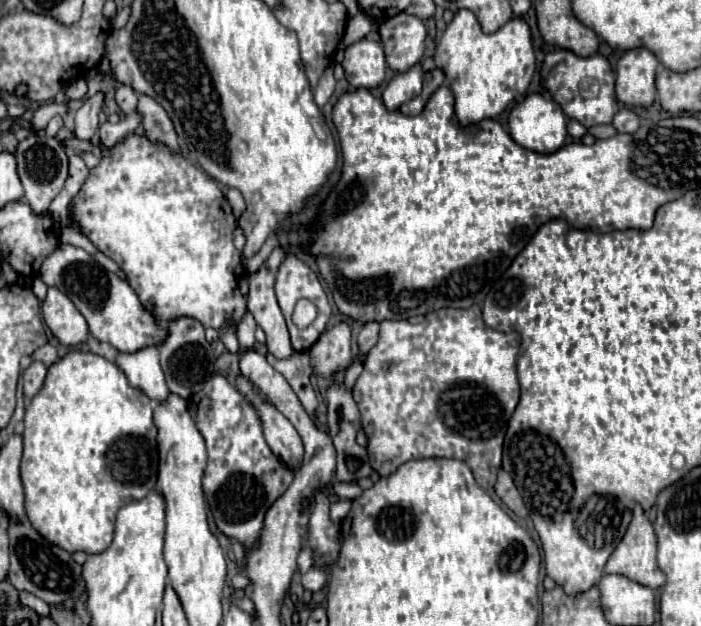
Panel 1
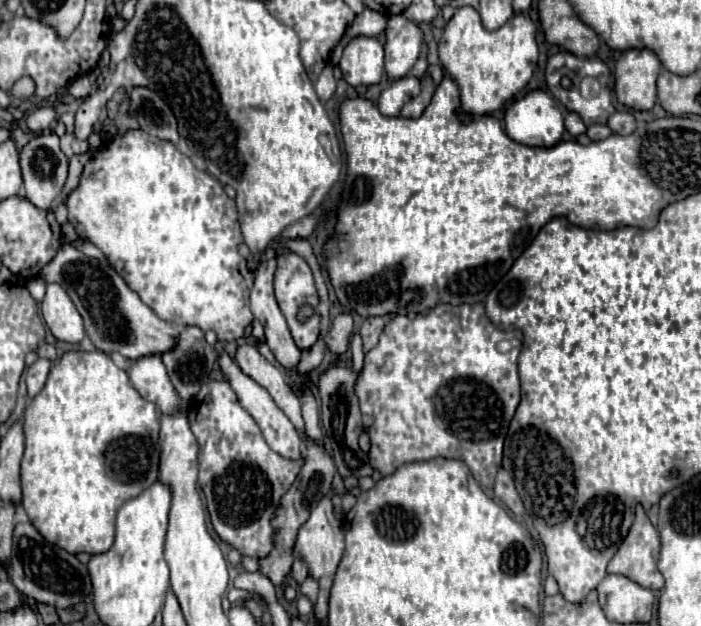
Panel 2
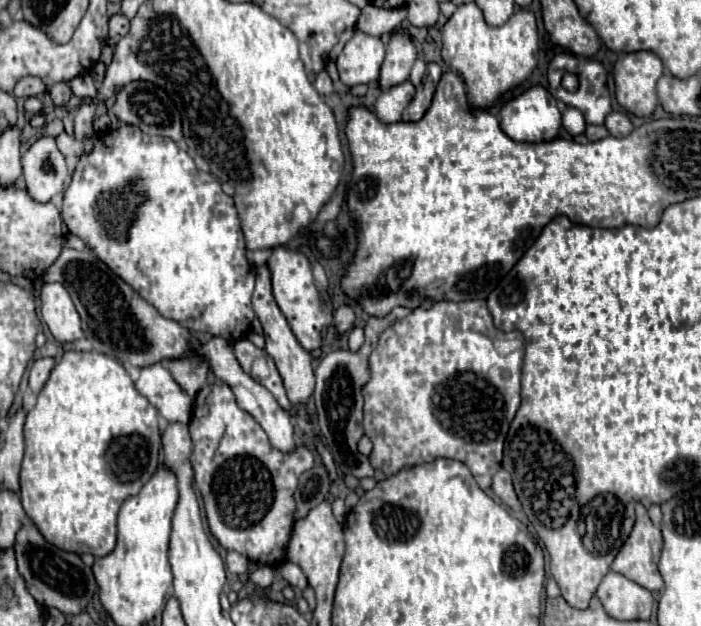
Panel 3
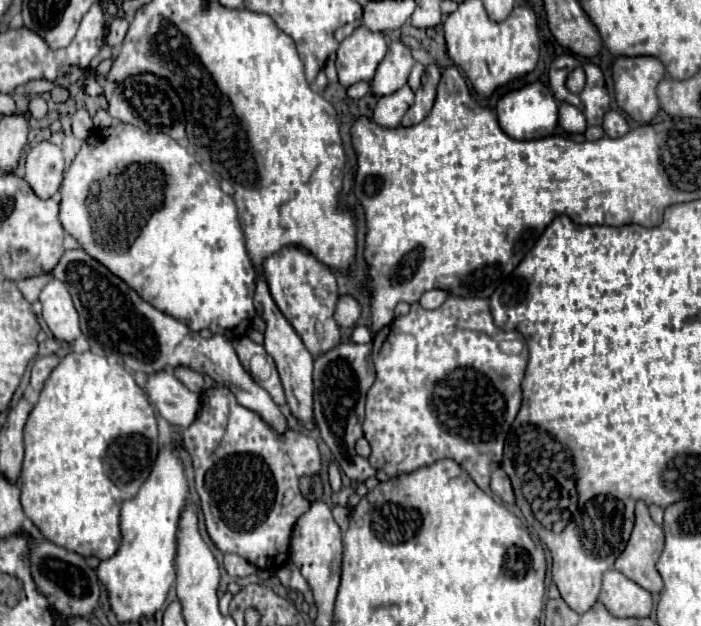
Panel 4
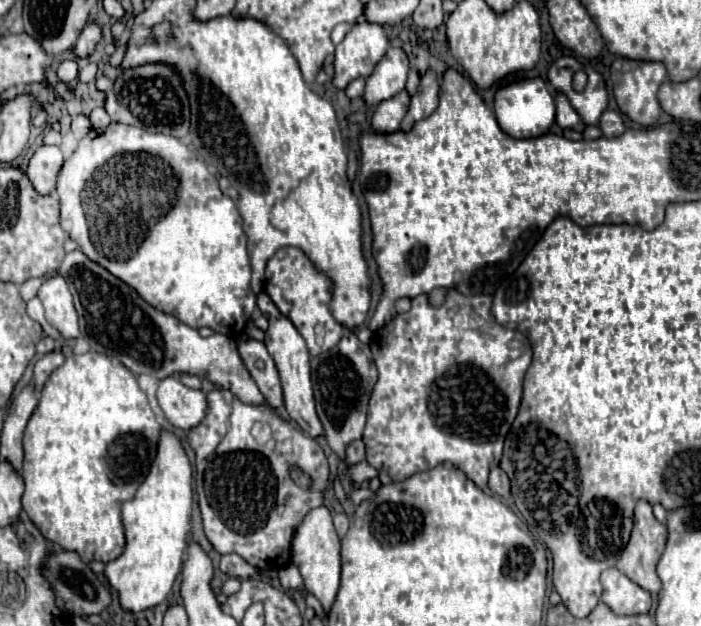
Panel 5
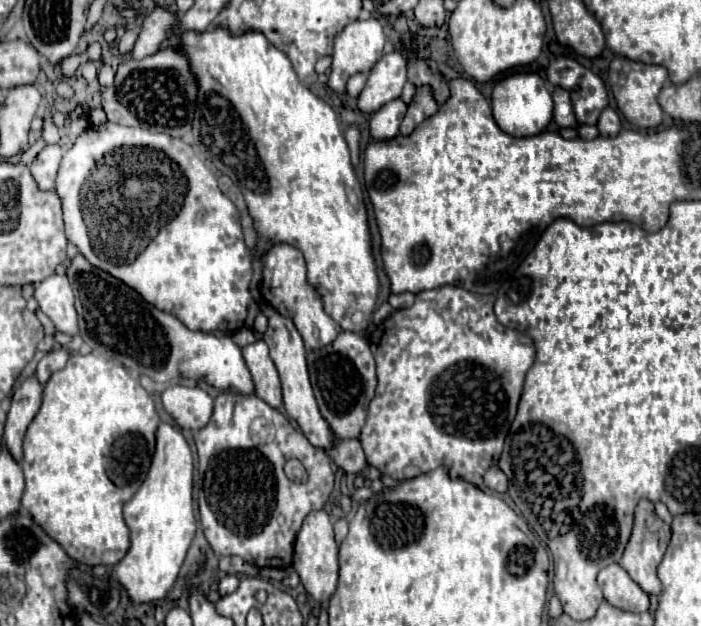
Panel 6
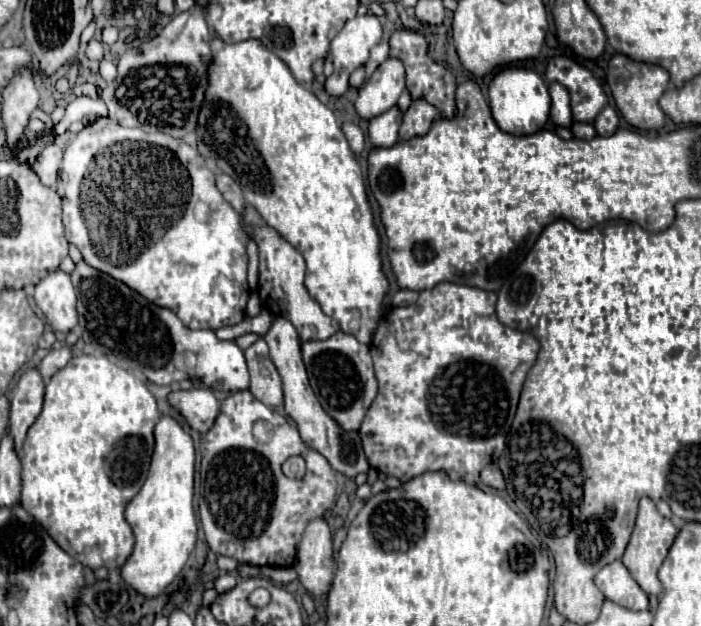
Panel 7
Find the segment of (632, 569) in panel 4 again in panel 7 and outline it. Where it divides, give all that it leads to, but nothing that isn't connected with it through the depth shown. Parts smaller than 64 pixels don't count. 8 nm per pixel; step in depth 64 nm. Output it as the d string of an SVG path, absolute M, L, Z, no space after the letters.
M642 498L640 508L638 508L636 526L634 526L632 538L628 542L628 548L622 556L622 562L626 564L628 572L634 576L634 580L640 584L640 588L646 594L652 594L652 596L662 594L662 584L658 580L658 568L660 568L662 560L666 558L666 552L670 550L670 544L674 542L676 534L678 534L678 528L668 518L660 516L660 512L656 510L656 504L650 498Z

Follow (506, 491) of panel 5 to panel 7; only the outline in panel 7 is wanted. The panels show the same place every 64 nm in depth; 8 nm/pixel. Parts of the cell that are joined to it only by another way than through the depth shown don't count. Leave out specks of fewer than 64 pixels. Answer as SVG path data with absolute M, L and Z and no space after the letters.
M494 464L486 466L486 468L482 470L480 478L482 478L482 482L484 482L486 486L492 486L492 488L496 488L496 490L504 490L504 488L506 488L504 476L502 476L502 472L500 472Z

